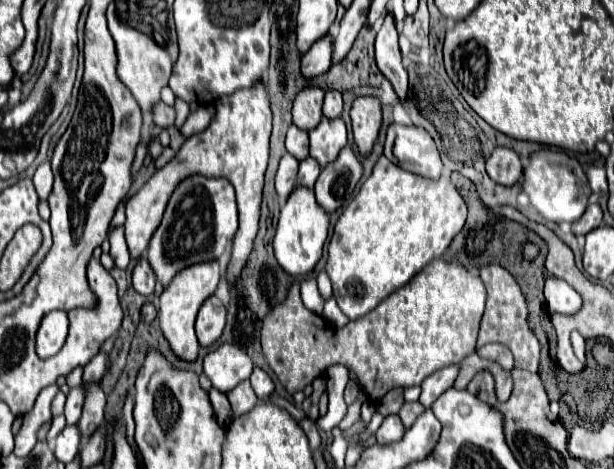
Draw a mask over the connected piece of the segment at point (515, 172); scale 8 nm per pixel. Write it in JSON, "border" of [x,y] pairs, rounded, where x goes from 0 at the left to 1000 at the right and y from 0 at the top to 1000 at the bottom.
{"border":[[[808,313],[792,339],[792,369],[805,390],[837,394],[850,377],[847,335],[824,313]]]}

